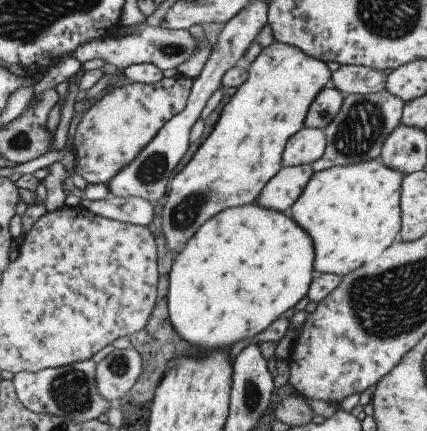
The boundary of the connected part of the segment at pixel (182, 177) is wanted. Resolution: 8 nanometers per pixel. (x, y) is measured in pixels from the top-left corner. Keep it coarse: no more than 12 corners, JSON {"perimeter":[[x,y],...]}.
{"perimeter":[[273,41],[171,178],[175,253],[254,202],[329,85],[321,60]]}

